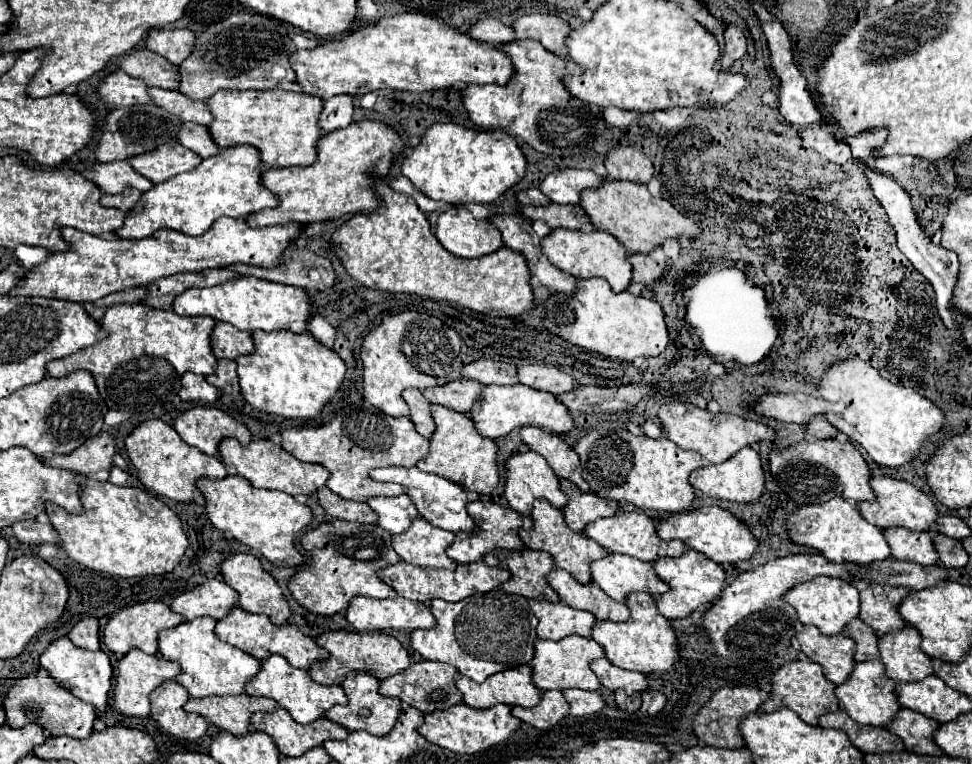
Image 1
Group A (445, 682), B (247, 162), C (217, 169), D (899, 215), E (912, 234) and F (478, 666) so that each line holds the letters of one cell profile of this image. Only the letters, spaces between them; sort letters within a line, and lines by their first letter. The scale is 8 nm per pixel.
A
B C
D E
F

